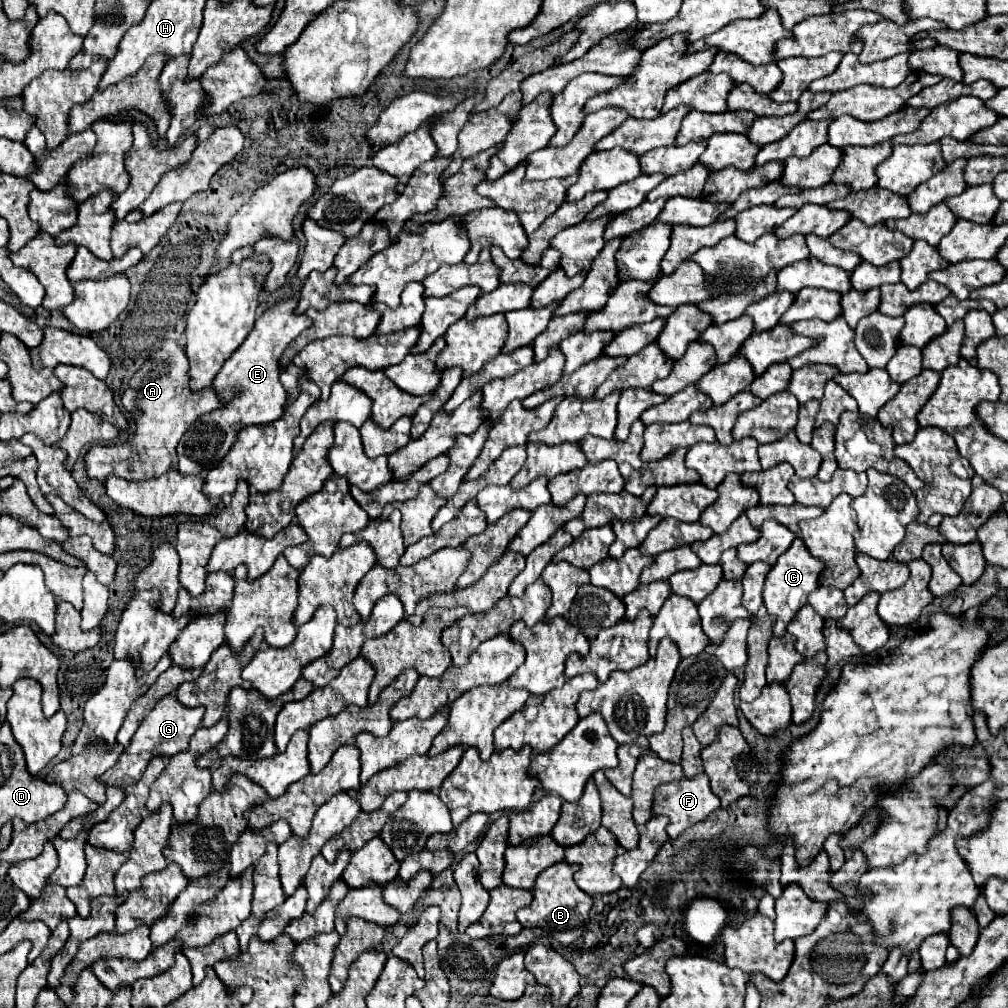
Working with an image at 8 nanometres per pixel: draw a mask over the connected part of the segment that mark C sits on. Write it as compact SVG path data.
M799 538L791 544L791 548L785 554L779 556L777 564L767 574L765 590L763 590L765 608L777 620L775 626L773 626L775 636L785 634L789 620L793 620L793 616L799 612L799 602L801 602L801 606L807 604L807 594L817 588L817 578L823 570L825 570L825 566L821 566L821 562L817 562L817 558L813 558L809 554L809 550L805 550L805 544Z

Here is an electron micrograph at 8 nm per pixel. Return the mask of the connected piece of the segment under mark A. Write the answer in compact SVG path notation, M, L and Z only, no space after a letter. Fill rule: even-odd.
M165 340L161 348L143 364L139 374L129 380L127 390L123 392L123 408L137 424L135 436L115 446L93 446L85 456L89 476L105 482L109 474L117 474L125 480L165 474L177 464L175 448L185 430L195 422L195 412L199 418L201 414L217 410L217 406L221 406L221 398L217 398L217 390L213 390L213 386L197 390L195 406L195 392L189 390L189 360L185 358L185 350L177 340Z

